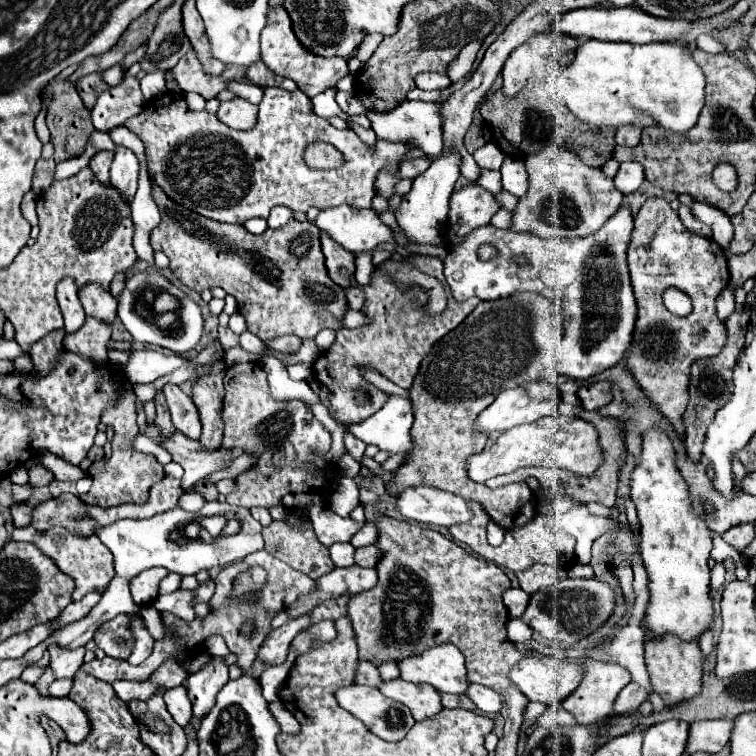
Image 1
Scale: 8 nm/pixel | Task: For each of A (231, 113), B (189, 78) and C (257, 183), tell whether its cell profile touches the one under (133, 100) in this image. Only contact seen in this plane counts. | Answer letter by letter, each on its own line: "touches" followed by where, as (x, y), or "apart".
A: apart
B: apart
C: touches (137, 114)

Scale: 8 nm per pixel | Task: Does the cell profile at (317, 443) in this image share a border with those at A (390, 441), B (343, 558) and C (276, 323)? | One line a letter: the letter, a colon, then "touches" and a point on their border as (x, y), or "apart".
A: apart
B: touches (339, 541)
C: apart

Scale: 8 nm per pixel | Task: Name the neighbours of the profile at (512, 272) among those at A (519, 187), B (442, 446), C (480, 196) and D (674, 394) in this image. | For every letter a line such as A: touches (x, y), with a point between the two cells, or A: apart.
A: apart
B: touches (530, 292)
C: touches (468, 233)
D: touches (631, 283)

